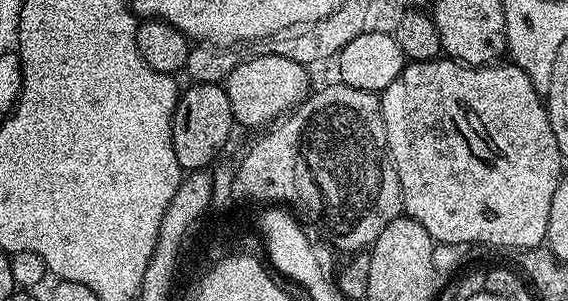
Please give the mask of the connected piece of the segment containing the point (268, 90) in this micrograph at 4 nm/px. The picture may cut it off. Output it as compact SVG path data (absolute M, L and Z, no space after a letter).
M261 54L246 62L238 61L233 71L225 77L223 85L227 100L231 100L233 120L238 127L268 127L300 106L311 93L308 72L285 54Z

